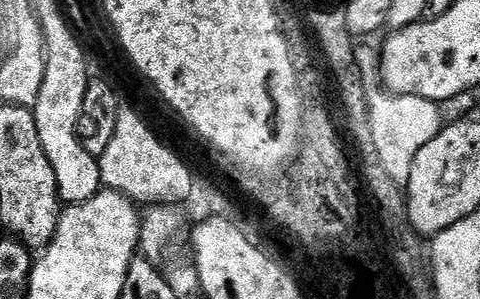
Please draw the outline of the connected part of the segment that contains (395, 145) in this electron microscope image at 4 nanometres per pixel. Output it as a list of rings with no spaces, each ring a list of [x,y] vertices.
[[[370,88],[368,96],[367,130],[371,133],[375,143],[375,151],[379,155],[382,167],[393,171],[397,165],[397,157],[412,158],[415,147],[420,147],[427,140],[428,131],[437,131],[442,128],[441,113],[438,102],[428,101],[415,95],[398,97],[384,88]]]

